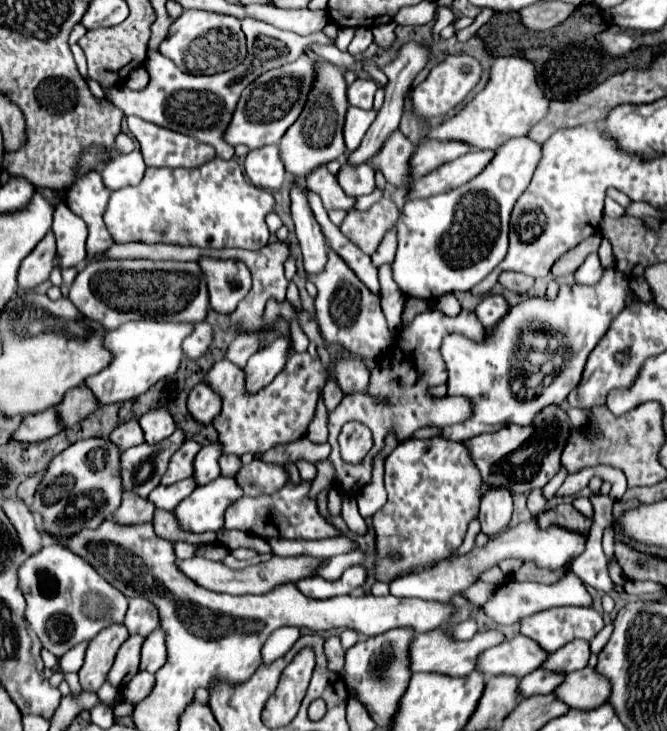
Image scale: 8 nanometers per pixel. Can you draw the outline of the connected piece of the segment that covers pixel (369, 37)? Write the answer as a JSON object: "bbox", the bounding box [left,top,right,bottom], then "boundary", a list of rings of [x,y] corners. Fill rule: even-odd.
{"bbox":[347,27,373,56],"boundary":[[[359,27],[355,28],[353,40],[347,48],[347,52],[351,56],[363,54],[367,50],[367,46],[373,42],[373,34],[371,28]]]}

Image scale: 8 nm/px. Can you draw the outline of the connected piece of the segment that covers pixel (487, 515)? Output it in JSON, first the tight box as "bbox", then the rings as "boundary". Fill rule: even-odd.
{"bbox":[481,486,513,536],"boundary":[[[491,486],[481,498],[481,532],[487,536],[499,534],[503,528],[507,528],[511,520],[513,510],[513,492],[509,488],[497,488]]]}

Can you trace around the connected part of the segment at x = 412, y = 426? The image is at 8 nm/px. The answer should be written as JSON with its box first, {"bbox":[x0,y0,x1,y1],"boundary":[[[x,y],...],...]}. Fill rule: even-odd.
{"bbox":[327,310,483,496],"boundary":[[[425,310],[425,312],[417,314],[411,322],[401,324],[395,344],[391,346],[391,350],[387,354],[383,354],[379,358],[377,366],[371,372],[371,392],[359,392],[357,396],[343,396],[341,404],[329,414],[331,454],[327,460],[331,462],[331,466],[335,470],[333,484],[341,494],[347,494],[347,496],[357,494],[359,490],[363,490],[365,486],[371,484],[373,460],[385,448],[387,434],[395,434],[397,442],[403,444],[403,442],[411,440],[419,428],[451,426],[451,424],[463,422],[463,420],[467,420],[467,416],[471,416],[471,408],[469,408],[467,400],[463,400],[461,396],[443,396],[443,398],[431,396],[433,386],[447,382],[447,368],[441,358],[439,346],[441,346],[443,336],[449,332],[461,332],[471,340],[483,340],[483,326],[477,320],[475,312],[461,310],[459,316],[451,318],[439,310]],[[393,396],[399,400],[399,404],[395,404],[395,406],[383,404],[383,400],[393,400]],[[351,420],[363,422],[373,432],[373,440],[375,440],[367,460],[359,466],[343,464],[343,460],[339,456],[337,436],[341,432],[341,426]]]}

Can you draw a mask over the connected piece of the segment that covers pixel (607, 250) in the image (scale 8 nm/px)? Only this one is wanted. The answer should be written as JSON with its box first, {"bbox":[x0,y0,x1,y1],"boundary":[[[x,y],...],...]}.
{"bbox":[599,238,615,268],"boundary":[[[603,238],[601,248],[599,248],[599,260],[601,260],[603,268],[613,268],[615,266],[615,256],[611,252],[611,244],[605,238]]]}

